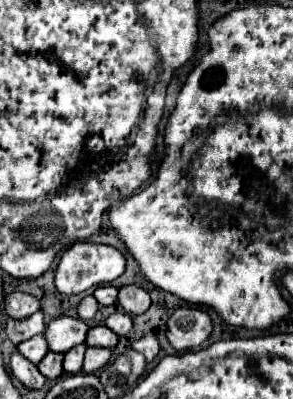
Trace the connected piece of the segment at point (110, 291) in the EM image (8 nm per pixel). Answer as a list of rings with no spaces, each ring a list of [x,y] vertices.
[[[100,286],[100,288],[94,290],[94,296],[96,296],[96,300],[98,300],[102,306],[112,306],[112,304],[116,304],[118,288],[114,288],[114,286]]]

